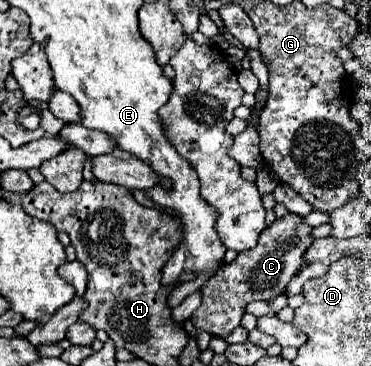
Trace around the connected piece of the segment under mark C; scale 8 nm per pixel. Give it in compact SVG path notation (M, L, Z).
M285 214L277 218L269 228L259 236L255 248L239 252L231 264L223 264L203 286L201 286L201 306L193 312L191 322L195 328L207 330L213 336L229 336L241 322L245 306L253 300L273 300L285 294L285 286L305 264L305 252L313 244L311 236L313 226L303 222L299 214Z

